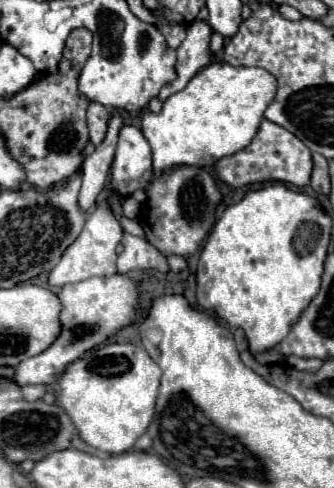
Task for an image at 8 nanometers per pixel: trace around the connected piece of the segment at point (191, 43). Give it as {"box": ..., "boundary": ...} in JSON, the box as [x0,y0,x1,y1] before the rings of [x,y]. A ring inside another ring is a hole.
{"box":[158,21,214,101],"boundary":[[[192,21],[188,25],[188,31],[186,31],[186,39],[184,43],[178,47],[178,63],[176,63],[176,73],[178,77],[164,85],[158,99],[160,101],[166,101],[170,95],[178,93],[180,89],[184,89],[206,65],[210,65],[210,61],[214,59],[214,53],[210,51],[210,37],[212,37],[212,27],[208,25],[208,21]]]}

